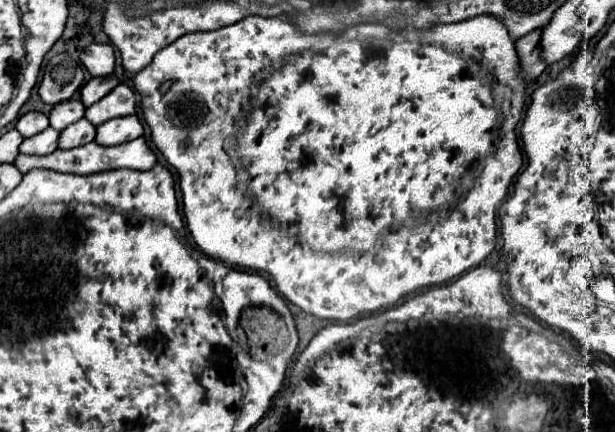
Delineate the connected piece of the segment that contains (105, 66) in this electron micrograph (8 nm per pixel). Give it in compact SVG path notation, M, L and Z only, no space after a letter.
M89 44L81 54L81 64L91 76L109 76L115 68L115 56L111 44Z

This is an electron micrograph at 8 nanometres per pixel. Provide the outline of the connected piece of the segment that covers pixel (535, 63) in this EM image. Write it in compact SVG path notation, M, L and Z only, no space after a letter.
M537 28L515 42L525 80L535 80L547 68L547 62L541 56L541 44L539 44L541 32L543 32L543 28Z

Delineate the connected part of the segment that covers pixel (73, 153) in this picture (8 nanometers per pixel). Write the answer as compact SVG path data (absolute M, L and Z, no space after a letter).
M137 138L133 142L115 146L115 148L105 148L97 142L85 144L85 146L77 146L71 150L55 150L53 154L47 156L27 156L27 154L19 154L15 160L15 166L25 174L33 168L49 168L55 172L71 172L71 174L95 174L95 172L103 172L103 170L113 170L113 168L131 168L131 170L149 170L153 168L157 162L155 154L149 150L145 138Z

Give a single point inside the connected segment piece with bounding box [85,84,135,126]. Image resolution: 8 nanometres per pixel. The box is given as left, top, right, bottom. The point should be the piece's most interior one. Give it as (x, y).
(120, 102)

